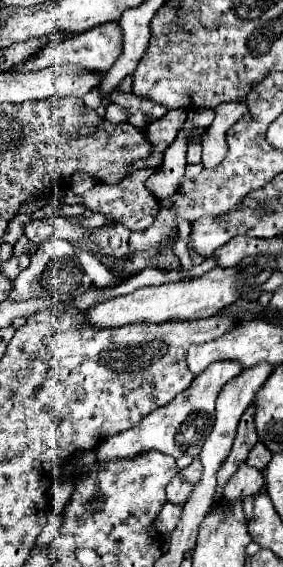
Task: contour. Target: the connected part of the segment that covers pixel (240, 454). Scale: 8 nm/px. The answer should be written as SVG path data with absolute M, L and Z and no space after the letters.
M249 405L249 409L243 413L243 417L239 421L239 429L237 429L237 435L233 441L233 449L217 473L217 501L221 501L221 497L223 497L223 485L227 483L227 479L237 471L239 463L243 463L247 459L247 453L259 441L257 429L253 425L253 417L255 417L255 405Z

